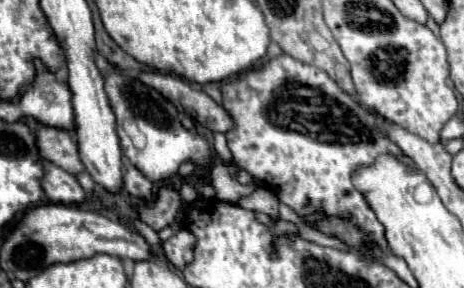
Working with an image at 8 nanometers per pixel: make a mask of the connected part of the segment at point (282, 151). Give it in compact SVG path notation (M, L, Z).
M281 55L269 61L265 69L251 71L237 83L223 85L221 93L223 107L233 119L233 127L225 135L237 169L247 171L251 177L261 181L269 191L277 195L279 201L289 205L305 225L309 225L309 217L315 213L327 217L343 217L367 233L367 237L379 249L389 249L383 225L377 221L375 211L367 205L363 193L359 193L359 189L353 185L353 173L363 165L371 165L371 161L383 153L399 157L399 161L411 169L415 169L415 163L405 153L399 153L399 145L387 141L387 133L383 133L383 125L379 125L377 115L361 107L355 97L341 89L337 81L331 79L323 69L301 63L289 55Z

